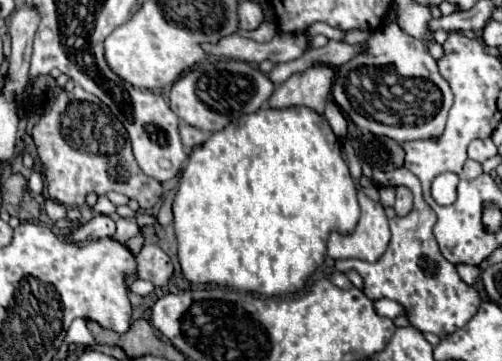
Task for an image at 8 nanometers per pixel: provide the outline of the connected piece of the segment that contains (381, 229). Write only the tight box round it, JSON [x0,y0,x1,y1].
[328,191,390,261]

